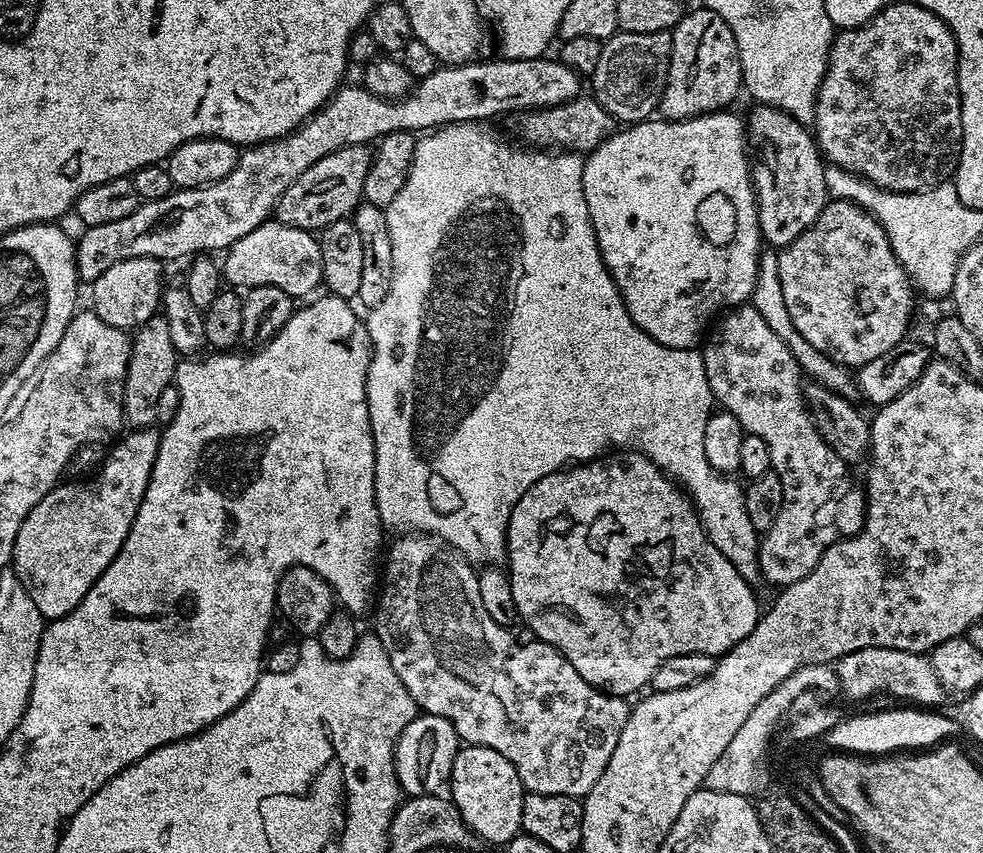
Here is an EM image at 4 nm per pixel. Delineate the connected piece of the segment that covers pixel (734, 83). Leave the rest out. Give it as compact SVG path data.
M697 6L693 12L685 11L671 34L672 53L659 115L665 120L689 120L727 109L731 105L728 103L742 92L738 46L730 26L714 10Z

